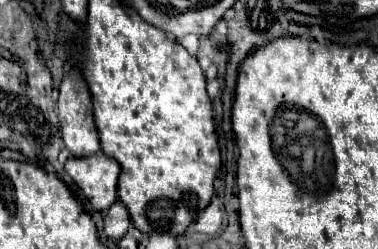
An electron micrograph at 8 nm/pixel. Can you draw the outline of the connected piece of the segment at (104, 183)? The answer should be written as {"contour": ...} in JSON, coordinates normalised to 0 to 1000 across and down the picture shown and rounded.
{"contour":[[[249,614],[243,631],[185,622],[169,679],[249,839],[280,847],[307,807],[307,735],[317,703],[317,663],[307,639],[291,639],[275,614]]]}

